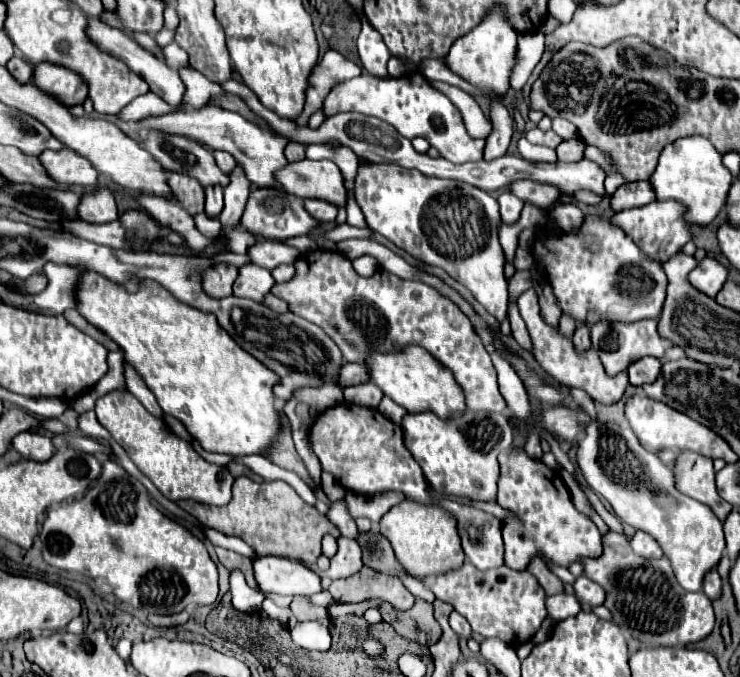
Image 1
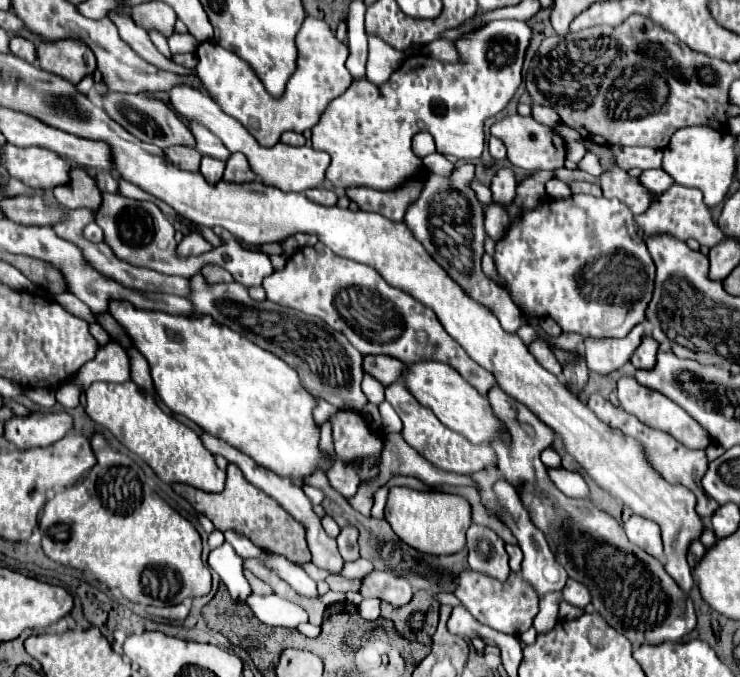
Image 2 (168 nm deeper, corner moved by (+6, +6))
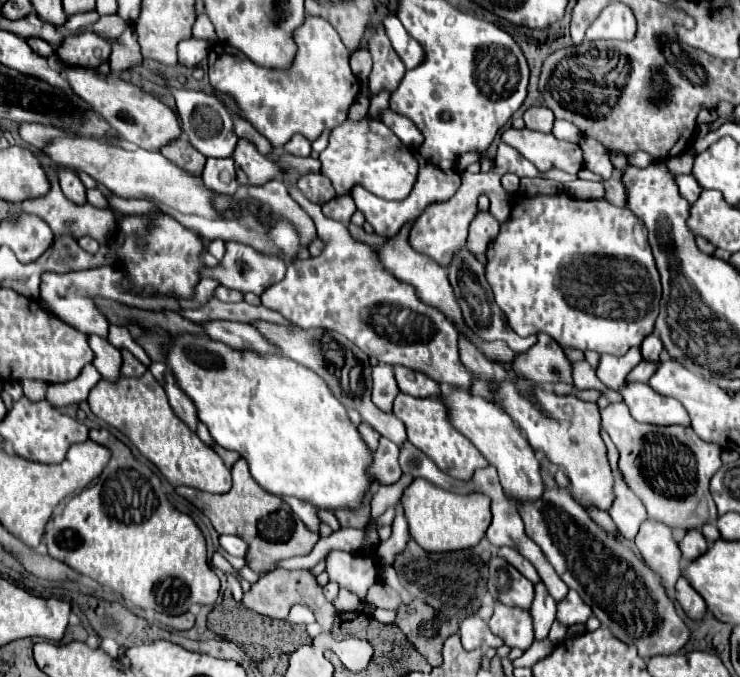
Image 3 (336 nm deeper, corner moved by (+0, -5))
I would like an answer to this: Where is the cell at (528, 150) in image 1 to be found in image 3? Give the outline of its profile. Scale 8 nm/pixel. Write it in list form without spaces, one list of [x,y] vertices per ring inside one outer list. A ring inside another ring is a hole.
[[[509,127],[501,133],[501,139],[515,147],[523,157],[527,157],[539,171],[549,171],[553,167],[567,173],[579,173],[583,167],[583,151],[579,145],[555,139],[551,133],[539,133],[531,129]]]

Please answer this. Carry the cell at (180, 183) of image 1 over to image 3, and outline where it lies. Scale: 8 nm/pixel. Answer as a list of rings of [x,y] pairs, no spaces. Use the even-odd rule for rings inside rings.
[[[185,133],[177,137],[173,143],[161,147],[161,153],[181,169],[189,171],[191,175],[201,175],[205,167],[205,157],[185,139]]]

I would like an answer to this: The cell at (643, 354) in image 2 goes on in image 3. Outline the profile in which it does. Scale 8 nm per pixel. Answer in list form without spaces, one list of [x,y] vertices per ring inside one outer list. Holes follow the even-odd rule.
[[[655,333],[647,335],[641,343],[641,353],[643,353],[643,359],[647,359],[647,361],[659,361],[661,349],[663,349],[663,343]]]

